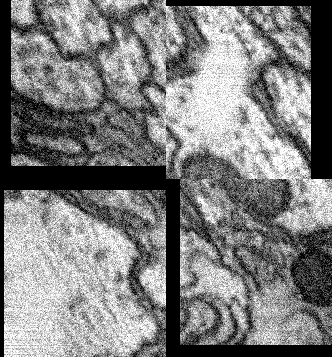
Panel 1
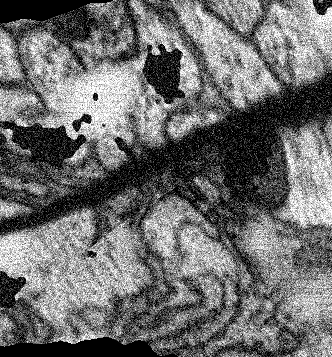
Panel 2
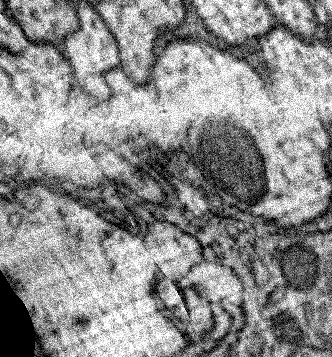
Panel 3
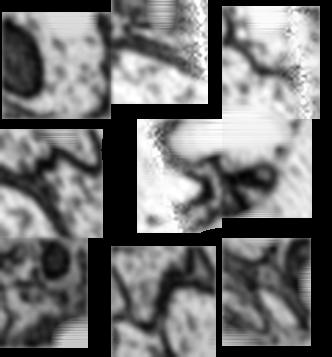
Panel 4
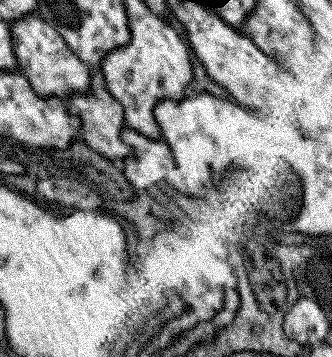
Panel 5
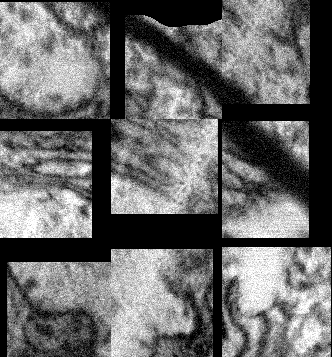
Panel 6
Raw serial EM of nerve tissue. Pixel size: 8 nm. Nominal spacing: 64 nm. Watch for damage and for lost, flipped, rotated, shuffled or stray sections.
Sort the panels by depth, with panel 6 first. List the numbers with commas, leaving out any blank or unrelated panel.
6, 4, 3, 1, 2, 5

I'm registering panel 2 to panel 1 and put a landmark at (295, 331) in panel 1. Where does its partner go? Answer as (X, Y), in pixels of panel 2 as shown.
(294, 315)

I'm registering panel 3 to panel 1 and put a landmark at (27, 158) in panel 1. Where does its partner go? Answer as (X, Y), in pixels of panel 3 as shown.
(35, 189)

